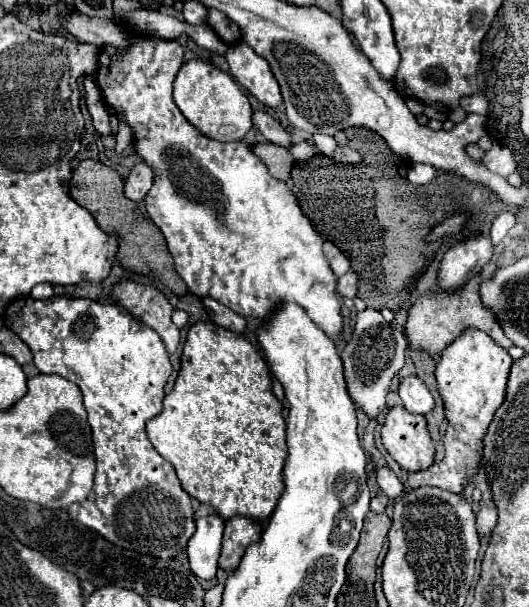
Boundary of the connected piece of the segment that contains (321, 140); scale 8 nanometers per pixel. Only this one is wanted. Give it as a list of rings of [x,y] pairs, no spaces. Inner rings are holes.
[[[316,133],[316,135],[314,135],[314,141],[316,141],[316,145],[320,147],[320,151],[322,151],[324,155],[330,155],[330,153],[336,149],[336,141],[334,141],[334,137]]]

